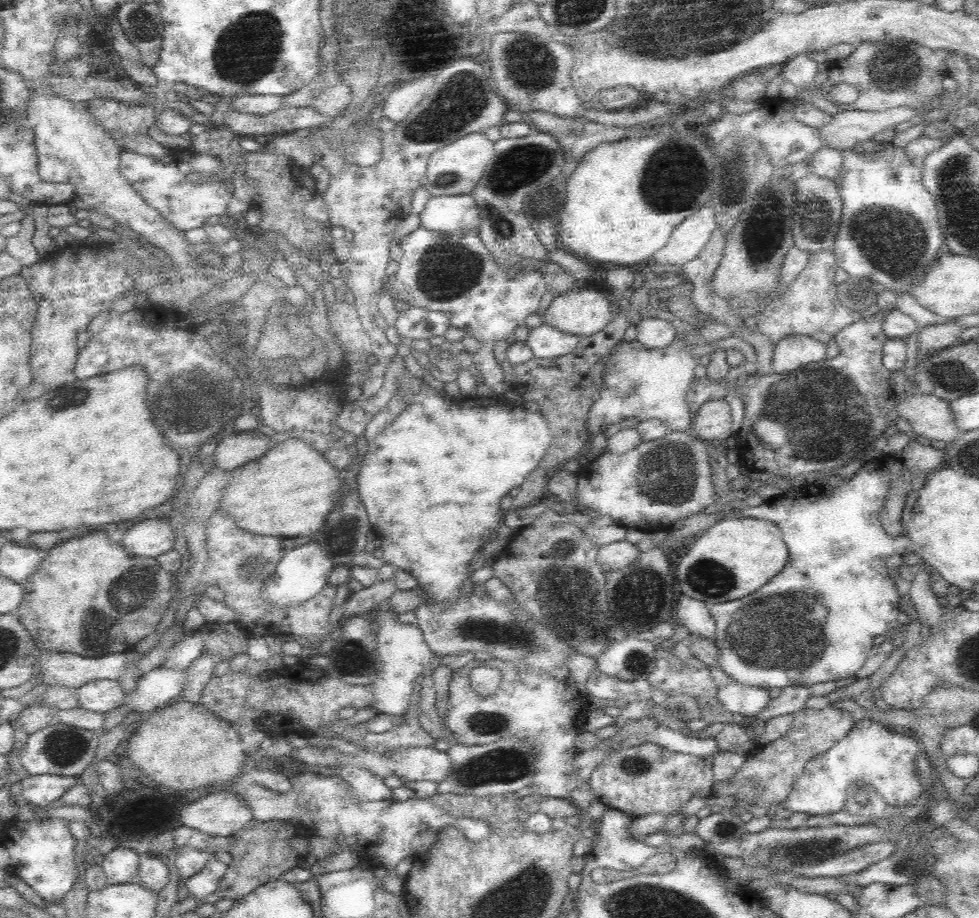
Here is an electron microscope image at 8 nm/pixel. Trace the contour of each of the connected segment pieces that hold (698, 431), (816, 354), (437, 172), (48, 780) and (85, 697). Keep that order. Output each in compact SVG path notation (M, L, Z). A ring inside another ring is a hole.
M725 399L711 400L705 402L698 410L693 414L691 435L700 439L701 441L710 442L725 442L730 436L735 436L731 429L732 426L732 409L730 404Z
M806 334L785 336L775 344L771 369L774 373L784 374L824 359L826 343Z
M472 133L438 148L430 156L421 186L431 196L471 194L476 183L482 178L493 155L493 142L482 133Z
M50 773L39 775L20 774L23 786L20 797L30 802L30 806L53 806L62 794L70 790L77 782L78 776L58 776Z
M91 680L76 689L78 706L103 715L124 704L125 692L117 680Z

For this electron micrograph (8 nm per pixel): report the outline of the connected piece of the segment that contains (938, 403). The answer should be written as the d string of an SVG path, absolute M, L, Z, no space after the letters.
M907 393L899 398L897 412L900 420L908 421L917 436L942 442L952 442L958 436L949 403L937 396Z

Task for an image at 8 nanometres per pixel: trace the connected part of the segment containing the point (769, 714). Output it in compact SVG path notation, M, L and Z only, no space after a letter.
M800 684L787 686L781 690L778 697L771 698L757 716L767 721L777 716L794 714L807 707L807 700L810 695L810 687Z

